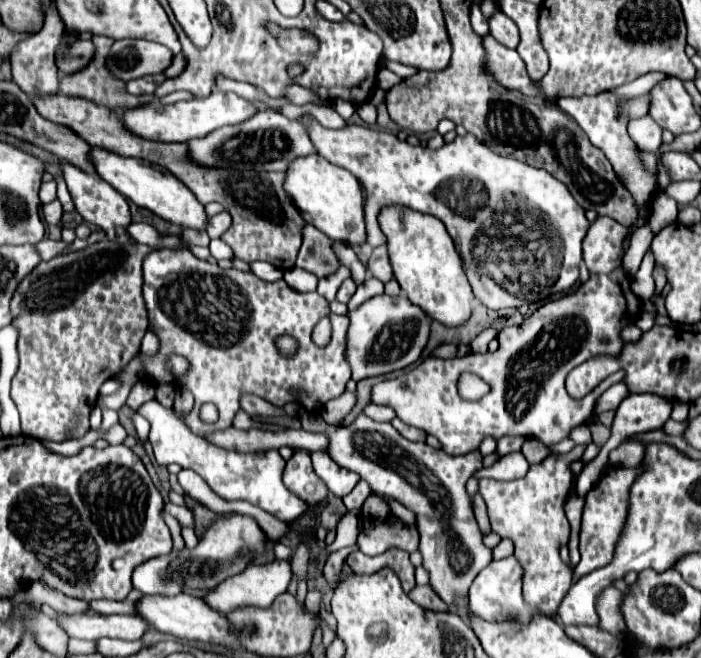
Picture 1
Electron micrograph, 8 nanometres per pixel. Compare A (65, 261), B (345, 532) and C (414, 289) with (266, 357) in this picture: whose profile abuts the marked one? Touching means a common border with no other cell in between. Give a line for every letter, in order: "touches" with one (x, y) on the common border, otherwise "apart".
A: touches (151, 330)
B: apart
C: apart

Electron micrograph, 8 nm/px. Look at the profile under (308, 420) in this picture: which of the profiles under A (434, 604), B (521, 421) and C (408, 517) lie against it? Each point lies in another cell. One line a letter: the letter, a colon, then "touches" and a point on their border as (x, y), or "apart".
A: touches (437, 595)
B: touches (458, 454)
C: touches (403, 506)

